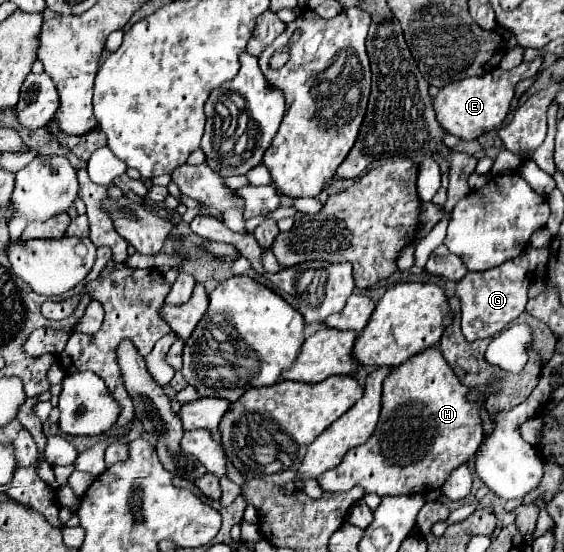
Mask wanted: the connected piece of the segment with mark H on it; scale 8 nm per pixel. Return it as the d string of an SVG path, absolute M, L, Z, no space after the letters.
M437 347L425 349L417 353L415 357L409 357L409 361L401 363L397 369L391 369L391 373L383 381L383 399L381 399L381 415L379 423L375 427L375 433L369 437L367 443L353 447L347 451L343 461L325 471L317 477L317 483L323 491L349 491L355 485L363 487L365 493L375 493L379 497L395 497L395 495L413 495L413 493L427 493L433 489L441 489L443 483L449 479L451 471L463 465L469 457L473 457L481 445L483 439L483 425L479 411L481 407L477 403L467 401L469 387L461 385L453 369L443 359L441 351Z

